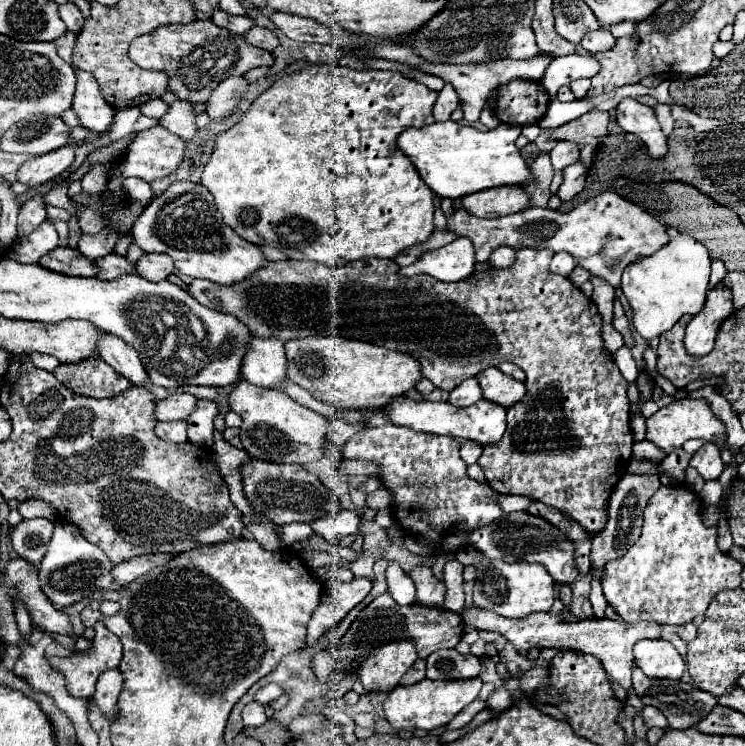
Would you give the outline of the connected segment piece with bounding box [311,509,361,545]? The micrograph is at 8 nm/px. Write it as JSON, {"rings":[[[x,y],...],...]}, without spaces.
{"rings":[[[341,509],[329,517],[323,517],[319,521],[315,521],[311,527],[315,533],[323,535],[331,545],[337,545],[345,535],[357,533],[359,531],[359,523],[361,517],[355,511],[349,509]]]}

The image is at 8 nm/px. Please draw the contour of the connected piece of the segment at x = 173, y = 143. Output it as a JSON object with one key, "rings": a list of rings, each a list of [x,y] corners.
{"rings":[[[151,127],[137,133],[127,149],[127,157],[119,163],[117,175],[133,175],[143,181],[155,181],[171,175],[183,159],[185,141],[163,127]]]}

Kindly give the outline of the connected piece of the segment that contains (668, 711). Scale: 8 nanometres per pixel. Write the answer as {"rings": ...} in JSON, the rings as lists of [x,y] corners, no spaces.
{"rings":[[[633,665],[633,689],[639,695],[639,699],[643,701],[643,705],[653,705],[653,707],[661,709],[673,729],[691,727],[693,721],[699,721],[705,713],[709,713],[709,709],[713,705],[717,705],[715,695],[705,693],[705,691],[697,689],[695,685],[683,683],[679,679],[673,681],[673,679],[651,679],[651,677],[645,677],[645,673],[637,665]]]}

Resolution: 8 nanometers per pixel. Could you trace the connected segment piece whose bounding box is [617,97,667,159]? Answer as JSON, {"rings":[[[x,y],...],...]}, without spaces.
{"rings":[[[627,97],[617,105],[617,119],[623,131],[637,135],[647,145],[651,157],[659,159],[667,153],[667,137],[663,135],[657,115],[651,107],[641,105],[633,97]]]}

